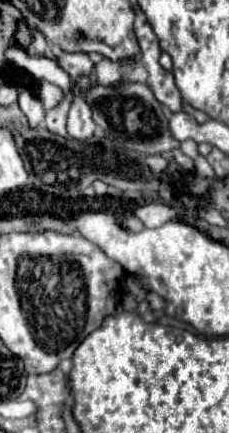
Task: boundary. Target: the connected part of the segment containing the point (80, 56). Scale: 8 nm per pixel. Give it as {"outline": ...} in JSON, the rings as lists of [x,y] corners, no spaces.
{"outline":[[[61,51],[57,55],[57,63],[63,71],[67,71],[75,83],[75,95],[81,93],[81,89],[77,87],[77,79],[81,75],[91,75],[93,73],[93,61],[87,53],[67,53],[67,51]]]}

